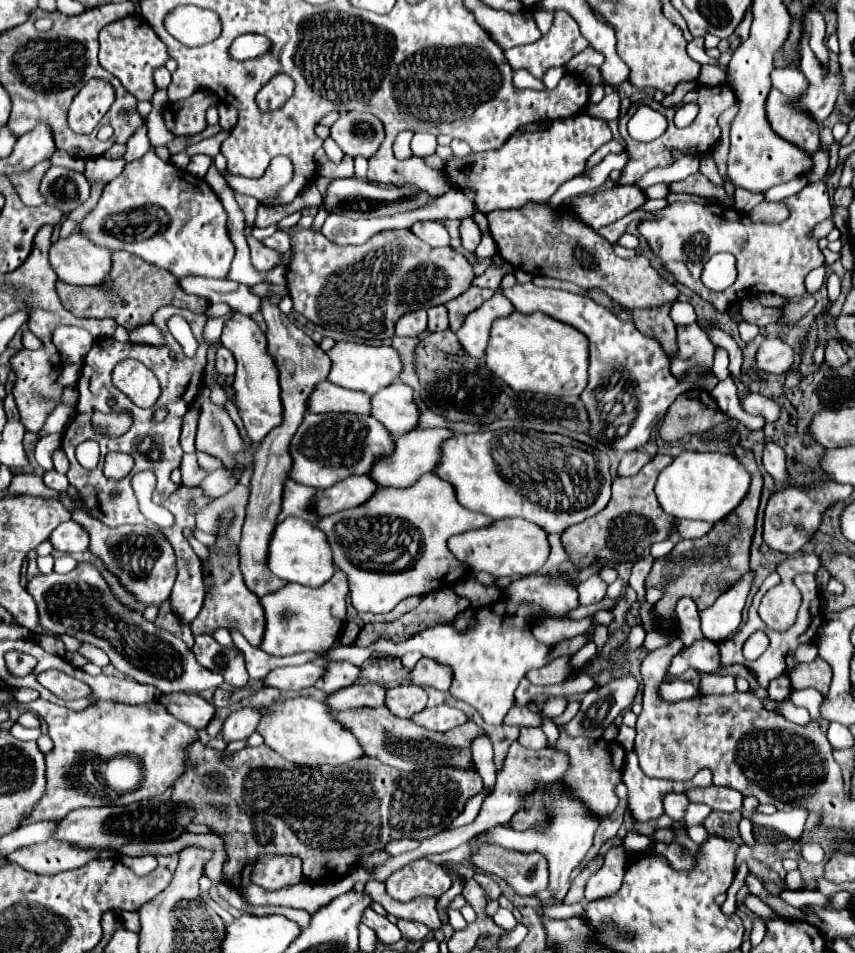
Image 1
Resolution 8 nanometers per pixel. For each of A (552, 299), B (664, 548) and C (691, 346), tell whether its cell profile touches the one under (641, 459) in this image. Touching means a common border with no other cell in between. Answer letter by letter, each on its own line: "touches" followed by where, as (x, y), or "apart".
A: touches (630, 450)
B: apart
C: apart

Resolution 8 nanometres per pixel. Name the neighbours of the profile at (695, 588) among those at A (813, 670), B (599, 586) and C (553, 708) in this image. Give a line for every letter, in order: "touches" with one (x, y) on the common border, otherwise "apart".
A: apart
B: apart
C: apart

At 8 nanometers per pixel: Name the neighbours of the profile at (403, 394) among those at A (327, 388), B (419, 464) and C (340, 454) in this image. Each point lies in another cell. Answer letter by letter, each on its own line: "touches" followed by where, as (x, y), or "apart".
A: touches (371, 405)
B: touches (405, 433)
C: touches (384, 425)

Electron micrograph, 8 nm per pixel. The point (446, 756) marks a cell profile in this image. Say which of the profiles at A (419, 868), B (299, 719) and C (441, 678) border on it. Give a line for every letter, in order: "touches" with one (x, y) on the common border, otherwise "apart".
A: apart
B: touches (350, 731)
C: apart

